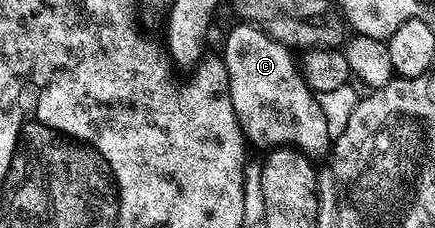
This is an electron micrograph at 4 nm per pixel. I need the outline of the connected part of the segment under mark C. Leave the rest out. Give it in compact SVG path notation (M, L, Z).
M237 23L237 28L228 32L224 40L222 59L226 66L226 74L230 78L230 102L234 102L234 114L244 132L244 139L249 145L257 144L263 150L273 148L294 148L309 158L327 157L334 143L330 130L326 130L326 118L322 114L322 106L314 95L304 75L300 73L298 60L293 49L282 42L270 38L253 24Z

